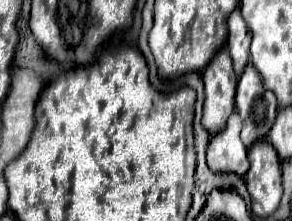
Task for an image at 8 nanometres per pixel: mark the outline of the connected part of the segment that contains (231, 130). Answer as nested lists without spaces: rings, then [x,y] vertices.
[[[236,111],[228,117],[222,131],[218,131],[210,139],[210,147],[206,151],[206,163],[214,173],[236,173],[244,175],[248,171],[248,151],[240,141],[242,121]]]

